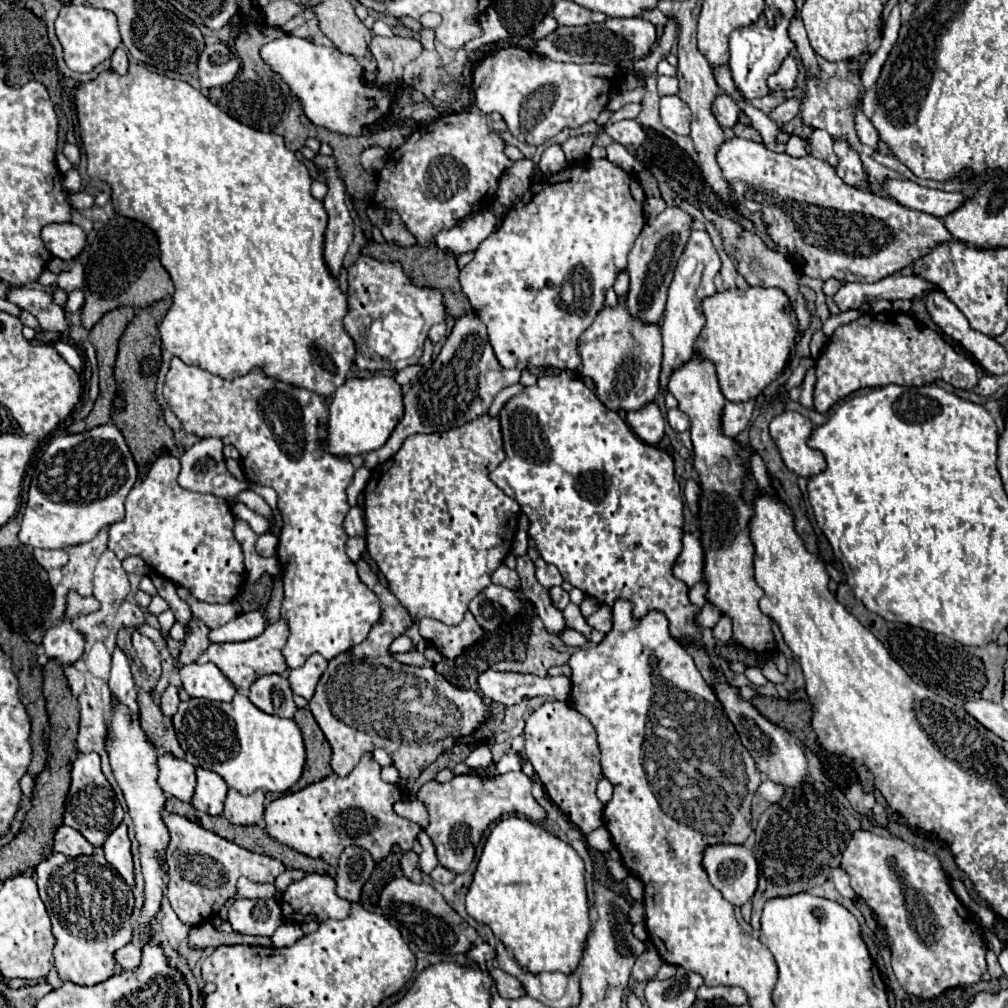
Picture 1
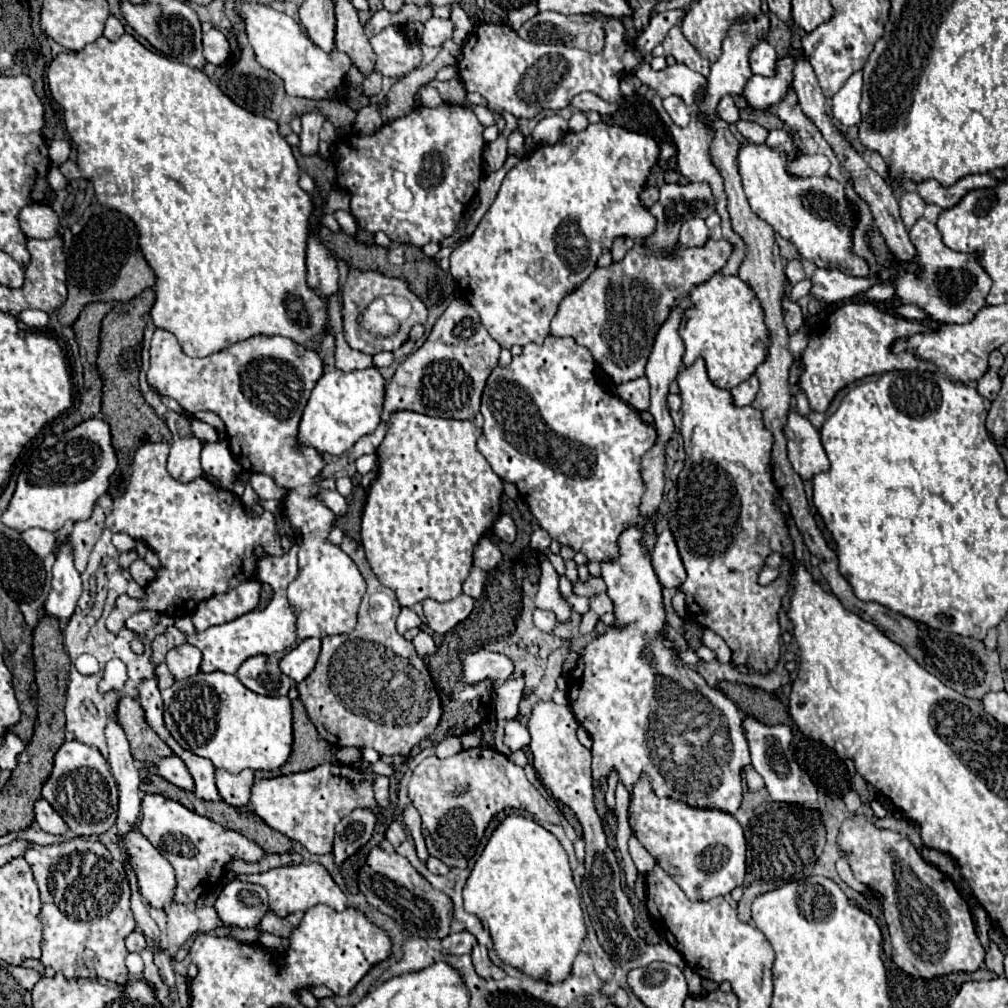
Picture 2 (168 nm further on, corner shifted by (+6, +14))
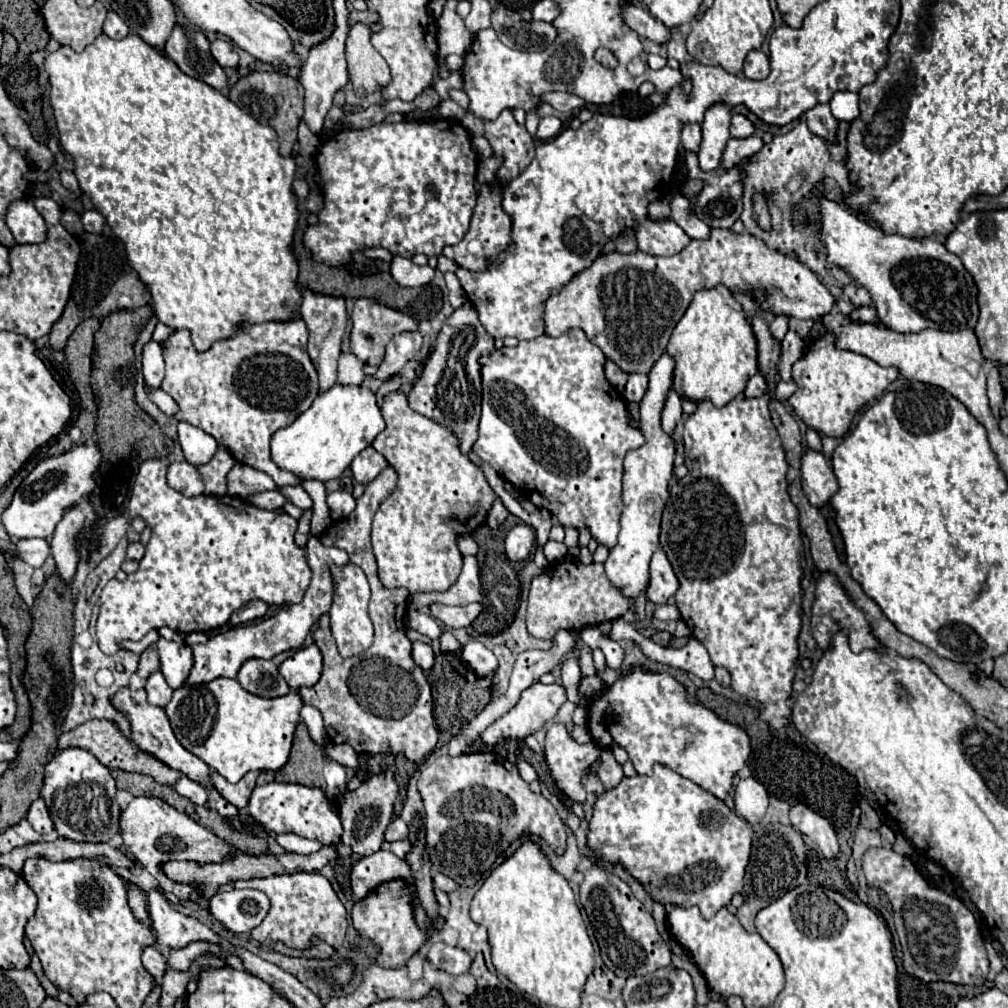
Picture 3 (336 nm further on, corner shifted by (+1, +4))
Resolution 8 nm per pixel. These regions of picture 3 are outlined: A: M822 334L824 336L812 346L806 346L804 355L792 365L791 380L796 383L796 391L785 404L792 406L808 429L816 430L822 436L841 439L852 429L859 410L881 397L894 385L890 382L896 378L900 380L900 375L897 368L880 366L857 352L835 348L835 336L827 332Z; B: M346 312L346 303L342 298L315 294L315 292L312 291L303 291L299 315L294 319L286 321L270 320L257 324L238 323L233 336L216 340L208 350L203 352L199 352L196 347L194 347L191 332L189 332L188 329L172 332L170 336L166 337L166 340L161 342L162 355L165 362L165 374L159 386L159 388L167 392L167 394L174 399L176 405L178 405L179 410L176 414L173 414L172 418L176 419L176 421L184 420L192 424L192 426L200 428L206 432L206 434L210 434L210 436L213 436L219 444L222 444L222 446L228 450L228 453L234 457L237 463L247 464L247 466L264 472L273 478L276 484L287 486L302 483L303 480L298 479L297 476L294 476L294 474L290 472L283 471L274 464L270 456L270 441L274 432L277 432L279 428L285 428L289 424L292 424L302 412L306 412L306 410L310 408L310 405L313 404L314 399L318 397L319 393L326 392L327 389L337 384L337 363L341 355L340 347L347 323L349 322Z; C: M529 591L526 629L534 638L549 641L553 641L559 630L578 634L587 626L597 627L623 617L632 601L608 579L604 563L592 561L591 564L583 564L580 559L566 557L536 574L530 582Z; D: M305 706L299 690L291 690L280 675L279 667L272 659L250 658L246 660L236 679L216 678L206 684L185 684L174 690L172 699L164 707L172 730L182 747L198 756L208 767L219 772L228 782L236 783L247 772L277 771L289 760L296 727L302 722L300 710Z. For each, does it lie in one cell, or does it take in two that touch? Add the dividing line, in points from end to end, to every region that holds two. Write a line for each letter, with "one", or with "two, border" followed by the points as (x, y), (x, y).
A: one
B: two, border (300, 314), (308, 333), (306, 351), (315, 369), (319, 392)
C: one
D: two, border (237, 678), (237, 681), (246, 690), (263, 697), (276, 697), (290, 691)

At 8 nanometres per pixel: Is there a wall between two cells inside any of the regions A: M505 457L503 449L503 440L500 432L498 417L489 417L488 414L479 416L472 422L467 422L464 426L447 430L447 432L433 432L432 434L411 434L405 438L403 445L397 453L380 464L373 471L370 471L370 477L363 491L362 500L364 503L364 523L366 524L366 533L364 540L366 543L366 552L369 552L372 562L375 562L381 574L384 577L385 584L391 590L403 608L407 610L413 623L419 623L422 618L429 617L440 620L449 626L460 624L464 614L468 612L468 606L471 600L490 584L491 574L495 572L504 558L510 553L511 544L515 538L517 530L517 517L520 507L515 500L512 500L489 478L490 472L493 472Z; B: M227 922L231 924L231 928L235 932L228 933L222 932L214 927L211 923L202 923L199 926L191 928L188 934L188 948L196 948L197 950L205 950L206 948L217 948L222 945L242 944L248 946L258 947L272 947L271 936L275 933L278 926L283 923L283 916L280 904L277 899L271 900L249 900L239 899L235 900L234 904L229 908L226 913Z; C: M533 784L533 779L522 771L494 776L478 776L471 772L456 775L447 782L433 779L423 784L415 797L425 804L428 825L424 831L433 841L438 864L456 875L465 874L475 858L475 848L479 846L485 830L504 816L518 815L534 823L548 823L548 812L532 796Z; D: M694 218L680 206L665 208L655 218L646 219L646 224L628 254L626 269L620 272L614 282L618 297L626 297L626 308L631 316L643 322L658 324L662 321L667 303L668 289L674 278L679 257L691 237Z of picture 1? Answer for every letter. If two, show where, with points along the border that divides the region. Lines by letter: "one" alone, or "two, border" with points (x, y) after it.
A: one
B: two, border (235, 932), (253, 935), (270, 937)
C: one
D: two, border (626, 268), (629, 285), (625, 295)

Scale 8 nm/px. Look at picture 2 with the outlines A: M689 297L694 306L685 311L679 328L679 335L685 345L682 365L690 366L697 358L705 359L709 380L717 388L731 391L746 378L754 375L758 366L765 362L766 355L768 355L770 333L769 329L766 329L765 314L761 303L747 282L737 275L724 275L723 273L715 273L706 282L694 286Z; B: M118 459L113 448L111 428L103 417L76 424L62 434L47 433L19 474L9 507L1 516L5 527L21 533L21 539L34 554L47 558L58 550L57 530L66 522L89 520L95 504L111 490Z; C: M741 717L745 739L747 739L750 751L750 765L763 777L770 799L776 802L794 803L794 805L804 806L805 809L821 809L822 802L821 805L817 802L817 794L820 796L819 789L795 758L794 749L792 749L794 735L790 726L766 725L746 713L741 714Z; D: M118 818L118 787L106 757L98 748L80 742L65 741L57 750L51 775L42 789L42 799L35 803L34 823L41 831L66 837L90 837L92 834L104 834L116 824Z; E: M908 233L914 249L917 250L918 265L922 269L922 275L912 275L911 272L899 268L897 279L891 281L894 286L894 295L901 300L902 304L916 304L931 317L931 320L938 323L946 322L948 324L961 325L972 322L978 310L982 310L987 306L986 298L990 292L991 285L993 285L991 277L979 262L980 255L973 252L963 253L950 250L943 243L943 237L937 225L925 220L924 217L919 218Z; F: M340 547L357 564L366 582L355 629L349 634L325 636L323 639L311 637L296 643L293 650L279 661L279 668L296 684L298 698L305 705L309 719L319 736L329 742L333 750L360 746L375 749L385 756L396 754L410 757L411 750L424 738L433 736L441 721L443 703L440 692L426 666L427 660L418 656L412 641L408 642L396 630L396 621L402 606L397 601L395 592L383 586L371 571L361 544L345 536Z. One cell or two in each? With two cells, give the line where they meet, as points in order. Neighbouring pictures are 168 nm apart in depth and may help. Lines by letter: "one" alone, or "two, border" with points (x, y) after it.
A: one
B: two, border (54, 532), (40, 527), (29, 527), (22, 533)
C: one
D: two, border (42, 799), (58, 813), (71, 835)
E: one
F: two, border (322, 639), (312, 670), (301, 681), (295, 683)

